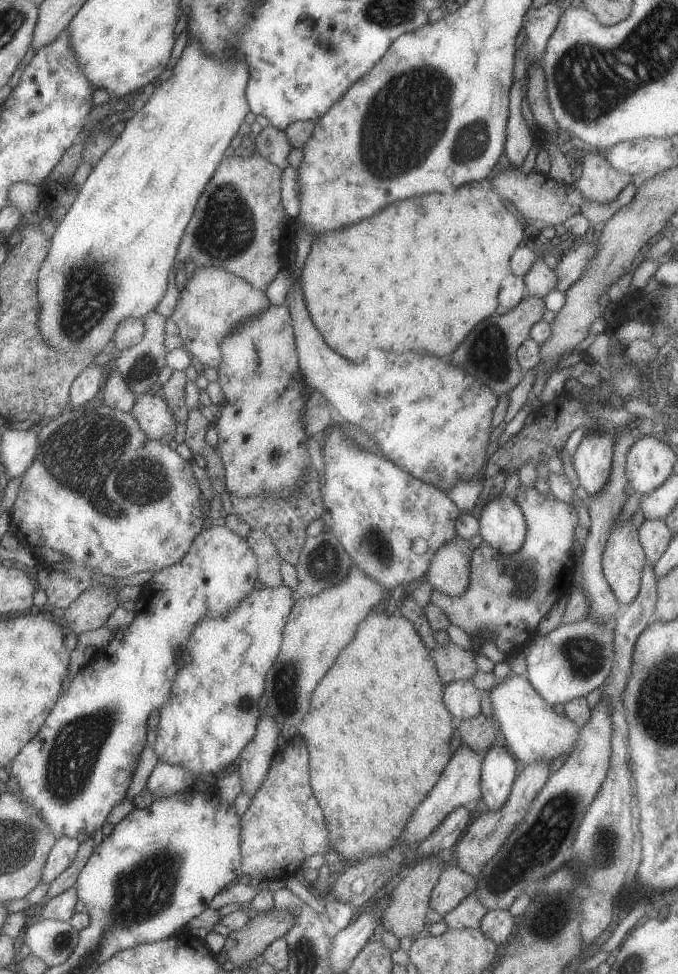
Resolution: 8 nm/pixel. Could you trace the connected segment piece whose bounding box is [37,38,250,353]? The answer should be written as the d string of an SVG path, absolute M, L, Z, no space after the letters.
M198 38L190 40L186 48L182 51L181 56L168 78L160 80L160 84L136 114L129 121L126 121L124 132L116 138L116 142L110 146L110 150L100 158L100 162L94 166L92 173L88 176L86 182L78 191L77 198L70 206L68 213L58 223L56 231L51 240L50 251L46 260L42 262L40 272L38 272L38 301L40 304L40 332L46 340L48 346L62 350L62 352L98 352L102 353L112 344L115 339L115 331L118 324L126 318L143 318L160 304L164 298L170 282L170 270L176 262L176 254L180 245L180 238L184 236L186 224L190 222L196 202L200 194L204 192L206 184L214 176L220 162L225 158L226 149L231 146L232 140L238 135L240 127L244 124L246 115L250 112L249 103L246 98L246 92L249 83L249 69L246 56L238 58L218 58L212 54L206 54L198 42Z

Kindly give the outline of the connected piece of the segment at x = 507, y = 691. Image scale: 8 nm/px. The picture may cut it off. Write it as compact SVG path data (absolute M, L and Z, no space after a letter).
M512 674L507 679L498 680L499 685L491 690L492 714L502 734L505 746L520 762L526 765L534 763L554 763L558 756L570 756L577 747L579 741L579 726L566 714L558 714L553 706L550 706L544 697L536 692L532 683L525 675Z

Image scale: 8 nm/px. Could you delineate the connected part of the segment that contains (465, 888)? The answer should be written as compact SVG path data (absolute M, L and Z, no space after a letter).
M444 866L436 886L434 886L429 908L444 916L466 898L475 892L477 880L460 867Z

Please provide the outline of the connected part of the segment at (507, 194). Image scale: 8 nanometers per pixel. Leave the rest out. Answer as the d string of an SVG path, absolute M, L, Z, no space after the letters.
M521 169L506 170L490 179L491 185L499 192L502 200L507 198L515 204L522 217L529 222L540 225L563 224L571 216L580 213L581 204L588 201L574 185L563 185L551 179L542 172L534 170L531 173L524 173Z

